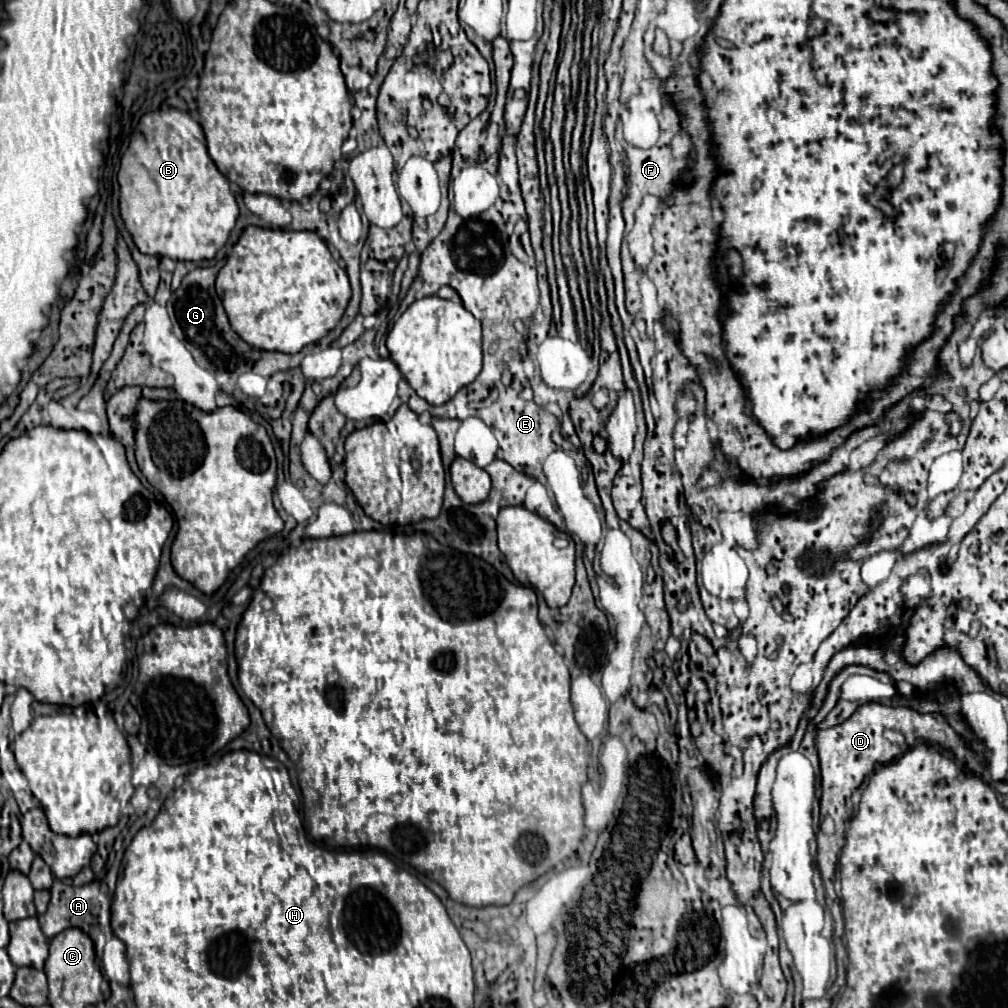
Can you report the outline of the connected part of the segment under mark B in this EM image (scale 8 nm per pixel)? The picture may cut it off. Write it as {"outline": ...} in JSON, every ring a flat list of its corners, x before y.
{"outline":[[169,108,165,112,145,114,131,138,131,144,121,158,117,180,121,186,121,216,135,246,143,254,165,256,171,260,211,260,227,242,239,216,239,206,229,180,217,170,215,162,207,154,199,122,195,122,187,112]]}

